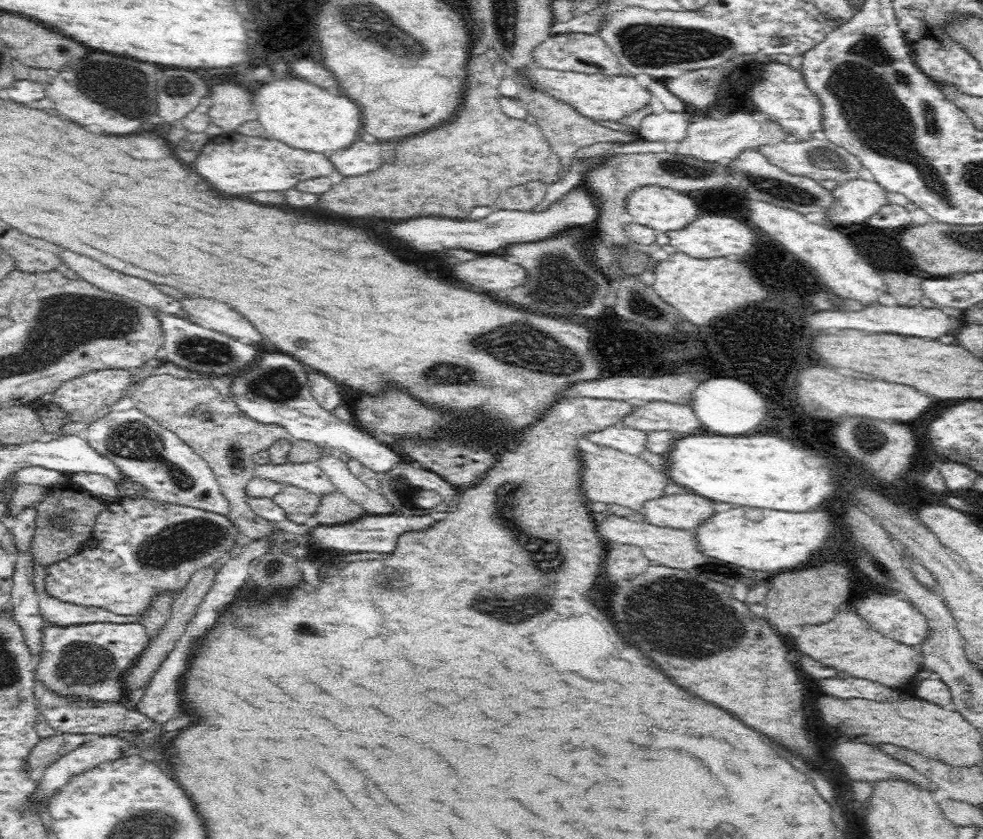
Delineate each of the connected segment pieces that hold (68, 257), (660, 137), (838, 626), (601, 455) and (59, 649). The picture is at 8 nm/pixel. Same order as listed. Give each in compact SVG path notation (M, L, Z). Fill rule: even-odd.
M68 250L58 251L55 257L61 267L76 274L77 281L84 281L96 290L136 300L146 306L167 306L175 314L183 315L179 312L179 306L175 304L175 300L172 300L170 296L164 296L164 293L158 292L156 288L152 288L146 280L104 268L102 264L90 258L78 256Z
M657 109L644 116L638 124L638 138L644 141L665 141L673 145L686 136L688 112Z
M841 607L838 613L830 621L820 624L802 626L802 631L796 640L795 653L802 653L811 656L814 660L833 668L845 677L870 680L888 689L899 690L903 685L913 682L914 676L921 670L922 657L917 652L916 647L908 647L888 640L878 635L876 631L870 630L868 624L862 622L860 617Z
M583 436L577 437L576 442L576 447L579 449L575 452L575 458L579 462L577 481L579 493L583 498L590 498L591 502L602 502L602 504L618 504L618 506L638 511L640 503L664 495L663 489L669 483L665 473L654 469L637 455L624 454L618 450L594 444L583 438Z
M139 623L86 624L66 629L47 626L44 635L44 656L37 662L36 681L40 679L61 693L116 702L124 698L122 674L151 640Z

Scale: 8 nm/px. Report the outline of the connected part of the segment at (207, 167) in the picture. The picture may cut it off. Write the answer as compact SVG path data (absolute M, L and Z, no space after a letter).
M232 132L213 137L202 146L192 168L194 172L222 196L244 196L254 192L283 192L295 188L301 180L326 177L332 168L326 164L326 155L291 148L279 141L261 137L243 136Z

